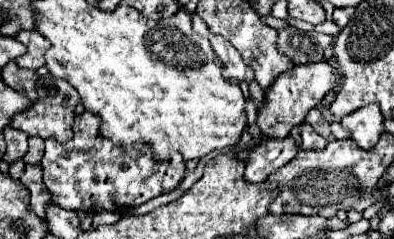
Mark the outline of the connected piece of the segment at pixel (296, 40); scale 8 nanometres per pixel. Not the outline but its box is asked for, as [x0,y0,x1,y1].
[277,27,331,65]

